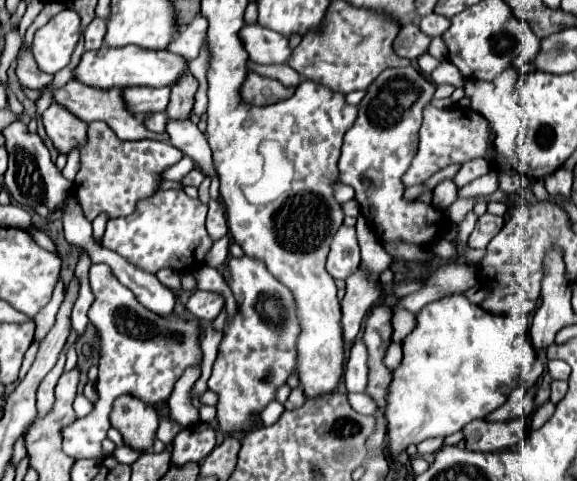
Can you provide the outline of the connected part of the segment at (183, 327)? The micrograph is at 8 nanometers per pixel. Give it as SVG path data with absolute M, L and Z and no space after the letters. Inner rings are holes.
M92 265L90 267L90 289L94 293L94 303L88 309L88 319L98 331L98 379L96 391L98 401L94 411L84 419L74 421L64 427L64 451L74 459L102 459L102 441L110 429L110 411L114 401L122 395L134 395L148 405L164 403L174 391L174 383L182 377L188 367L202 365L202 329L196 319L184 319L176 311L170 315L154 315L146 311L134 297L134 293L118 283L110 267Z

